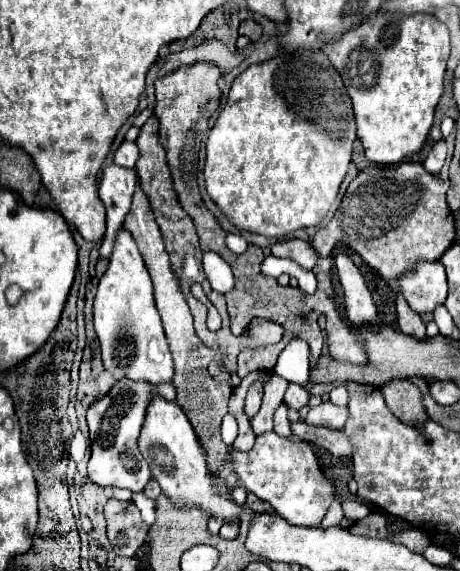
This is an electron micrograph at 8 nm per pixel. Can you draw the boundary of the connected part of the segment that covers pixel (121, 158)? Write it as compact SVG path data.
M126 140L120 144L120 148L114 154L114 162L118 166L126 166L126 168L134 168L134 164L136 164L138 158L140 158L138 146L134 142L126 142Z

